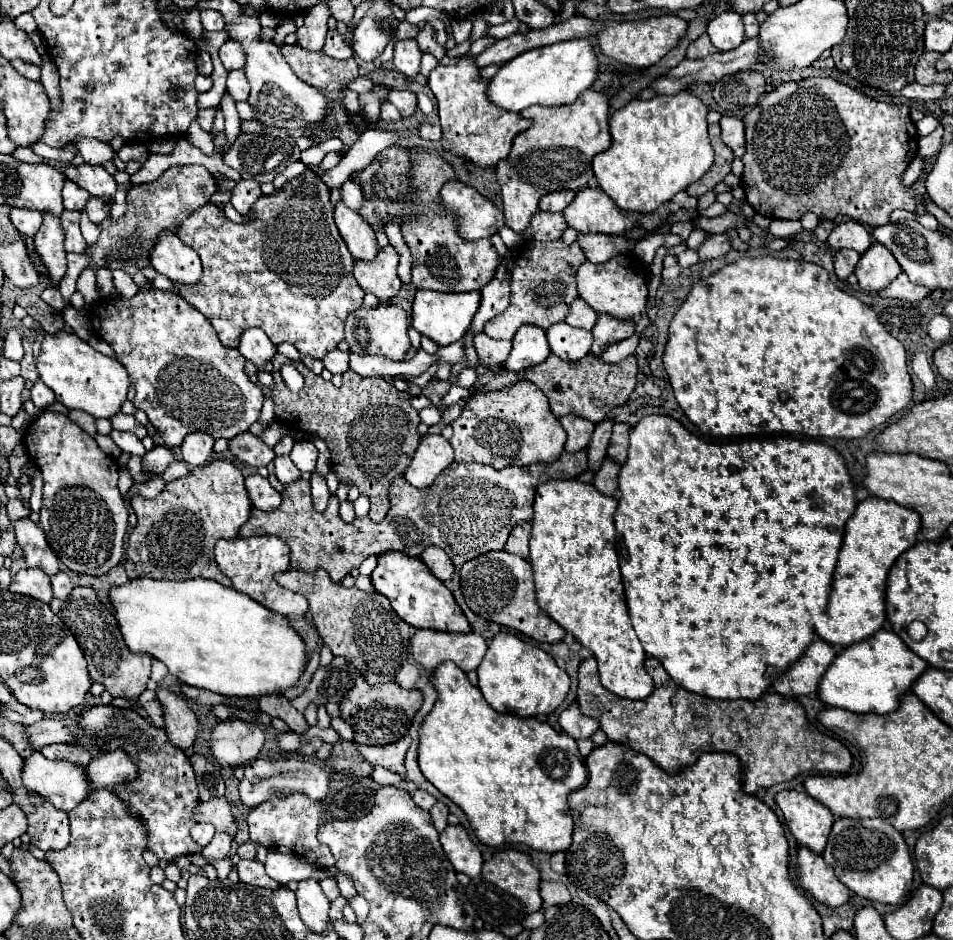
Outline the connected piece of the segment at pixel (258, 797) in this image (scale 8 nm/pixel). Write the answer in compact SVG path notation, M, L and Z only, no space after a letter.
M253 760L245 766L245 778L241 780L241 804L245 808L255 808L257 804L265 802L265 798L269 798L269 794L273 790L281 790L281 794L291 794L291 792L305 792L309 794L309 798L317 798L323 800L329 792L329 784L331 784L331 774L311 762L311 760Z

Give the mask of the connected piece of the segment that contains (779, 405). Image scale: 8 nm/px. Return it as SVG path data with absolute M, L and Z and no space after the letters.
M775 256L759 258L741 258L729 266L723 266L719 272L711 274L707 280L699 280L683 306L671 320L669 340L663 354L663 366L669 374L673 394L687 414L687 418L711 438L737 438L737 436L759 436L759 434L799 434L809 438L863 438L873 428L885 424L893 414L905 410L913 396L913 382L907 370L907 352L905 346L891 336L877 314L863 304L859 298L843 292L831 280L825 268L805 260L789 260Z

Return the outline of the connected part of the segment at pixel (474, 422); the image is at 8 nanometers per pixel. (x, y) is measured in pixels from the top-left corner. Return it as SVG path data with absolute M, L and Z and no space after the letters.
M529 380L483 394L471 392L463 398L463 404L459 418L451 422L453 438L449 440L457 462L479 462L499 470L513 464L529 466L535 462L553 462L563 452L567 432L549 410L547 396Z

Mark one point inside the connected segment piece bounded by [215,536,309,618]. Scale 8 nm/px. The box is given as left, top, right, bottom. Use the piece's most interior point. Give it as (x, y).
(250, 562)

